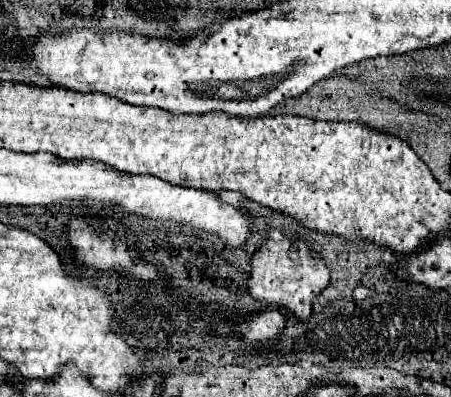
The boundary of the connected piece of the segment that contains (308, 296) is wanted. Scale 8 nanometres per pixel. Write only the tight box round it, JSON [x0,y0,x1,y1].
[248,235,330,321]

